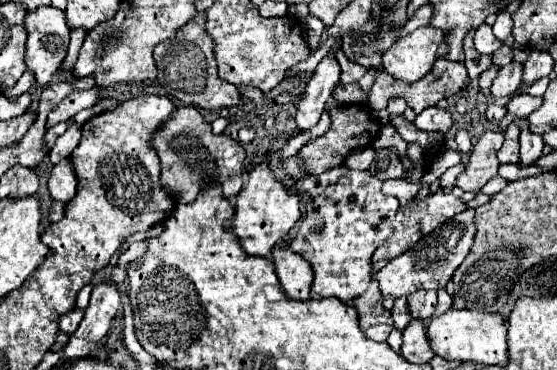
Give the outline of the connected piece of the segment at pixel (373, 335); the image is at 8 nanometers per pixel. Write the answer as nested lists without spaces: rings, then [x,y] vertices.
[[[377,324],[377,326],[367,328],[367,330],[365,330],[365,336],[371,338],[371,340],[375,340],[375,342],[383,342],[383,340],[387,340],[387,336],[389,336],[391,330],[393,330],[393,328],[387,326],[387,324]]]

